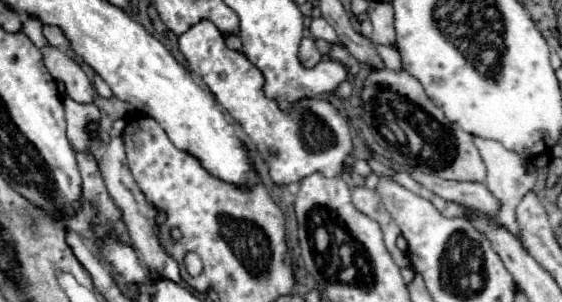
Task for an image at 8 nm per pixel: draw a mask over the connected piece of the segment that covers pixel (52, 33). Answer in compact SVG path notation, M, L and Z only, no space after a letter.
M45 25L43 27L43 35L45 35L45 39L49 41L49 45L53 45L53 47L57 47L57 49L61 49L61 51L67 51L71 45L69 45L69 39L63 35L63 31L59 29L59 27L55 27L55 25Z

